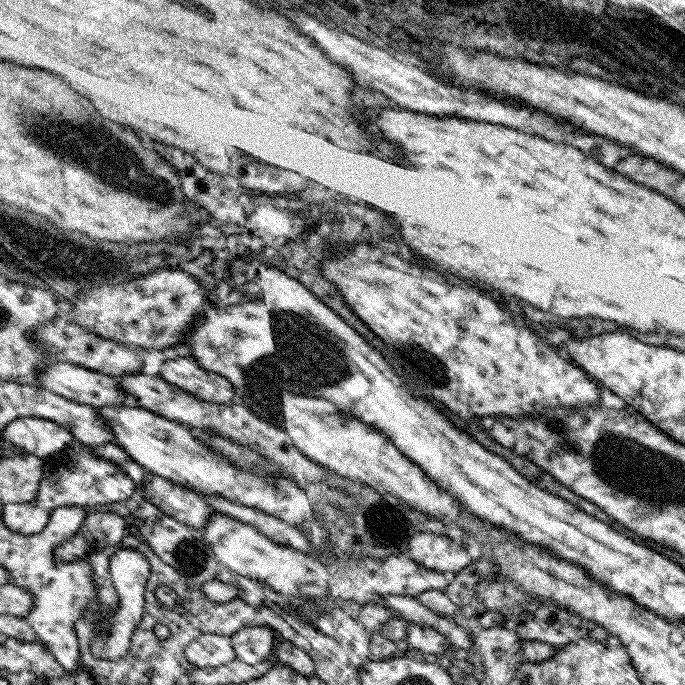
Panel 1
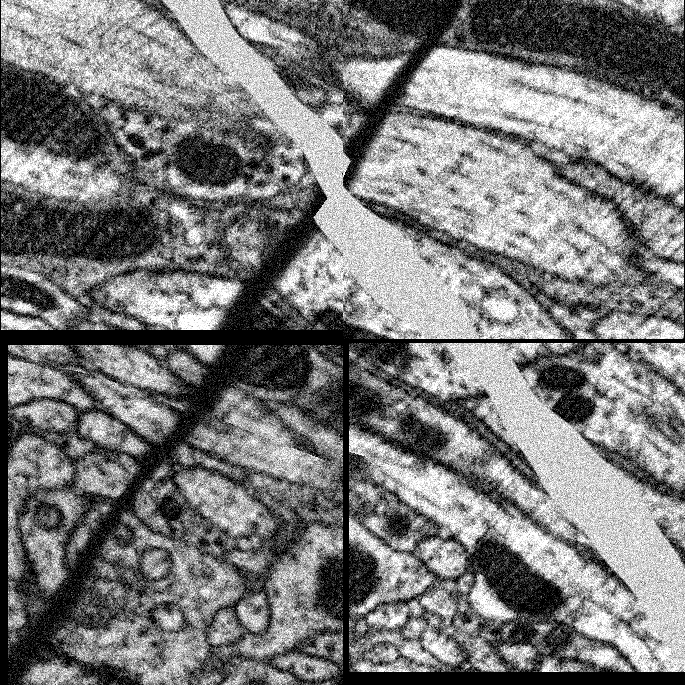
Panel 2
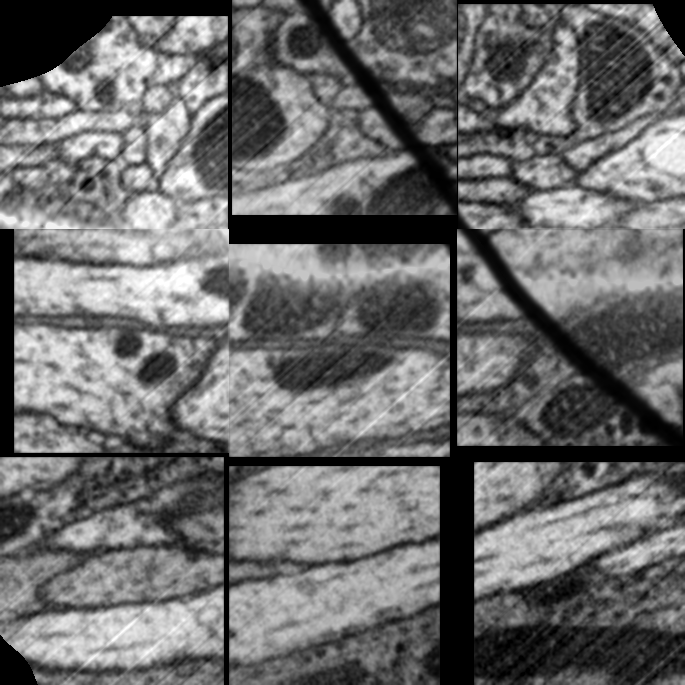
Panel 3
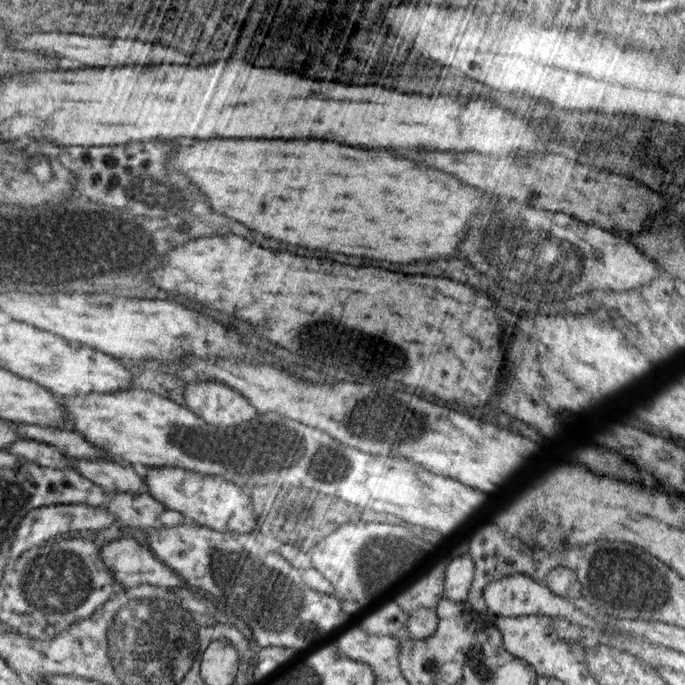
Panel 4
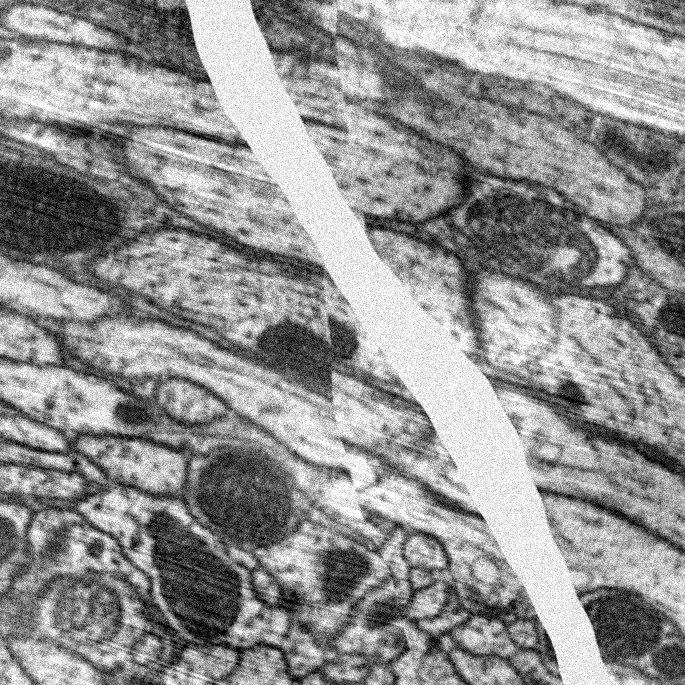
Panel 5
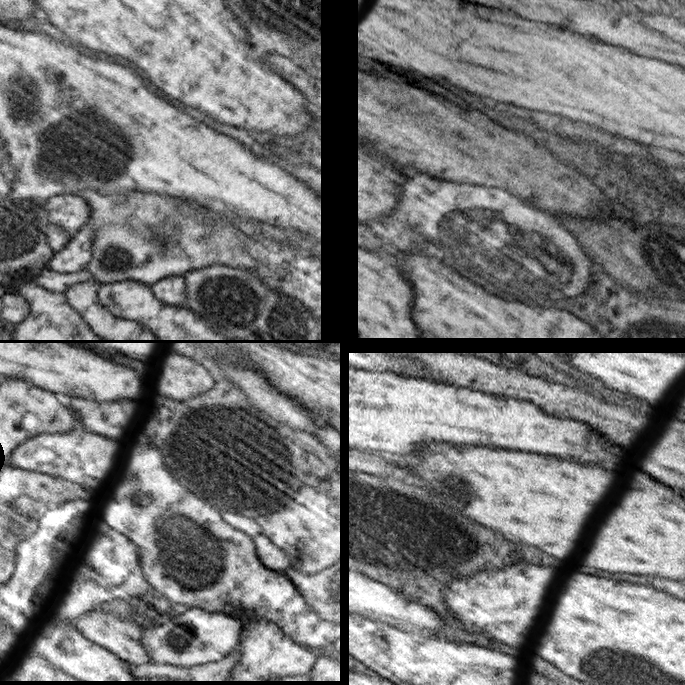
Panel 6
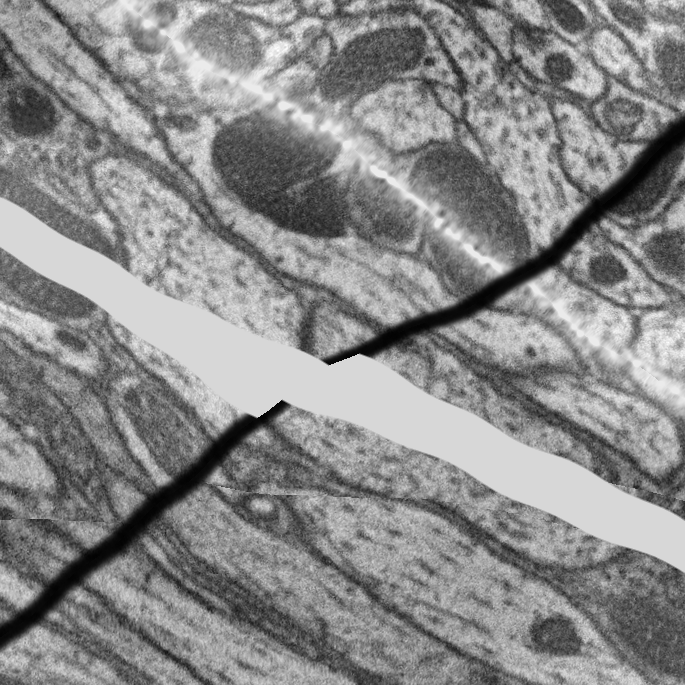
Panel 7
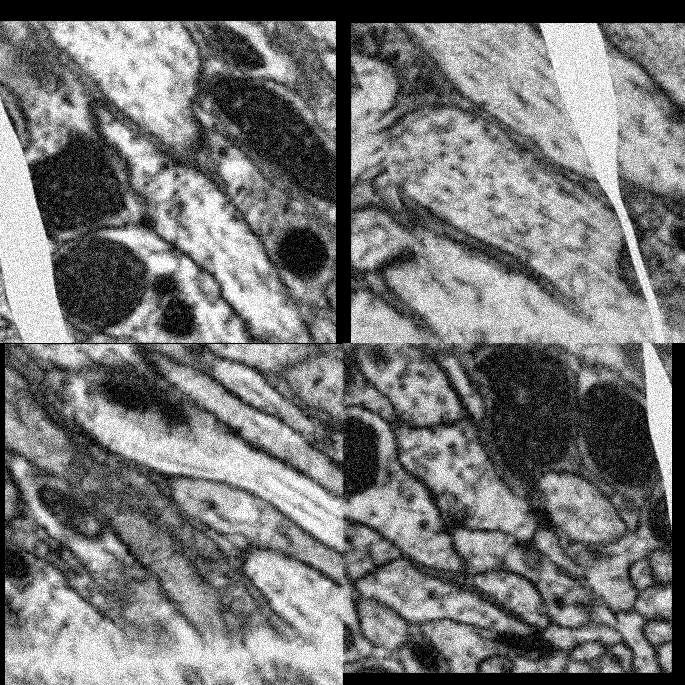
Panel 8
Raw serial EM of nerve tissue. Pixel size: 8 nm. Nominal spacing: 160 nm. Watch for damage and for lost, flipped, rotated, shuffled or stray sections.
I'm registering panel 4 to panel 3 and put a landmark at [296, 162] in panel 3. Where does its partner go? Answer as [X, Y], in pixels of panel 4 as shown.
[357, 524]

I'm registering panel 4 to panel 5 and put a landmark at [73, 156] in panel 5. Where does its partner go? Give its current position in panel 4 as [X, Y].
[63, 177]

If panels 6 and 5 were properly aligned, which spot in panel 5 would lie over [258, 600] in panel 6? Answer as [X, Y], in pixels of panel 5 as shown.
[257, 638]

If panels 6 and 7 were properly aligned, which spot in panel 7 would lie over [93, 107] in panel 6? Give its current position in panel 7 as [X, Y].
[253, 188]

